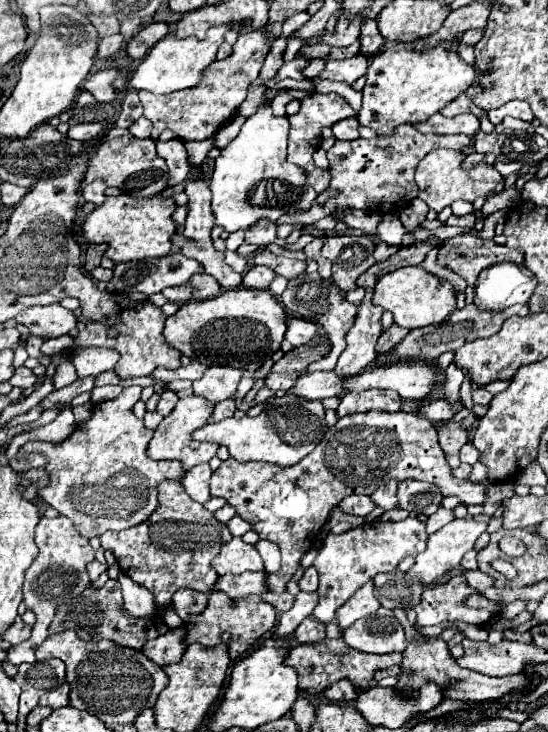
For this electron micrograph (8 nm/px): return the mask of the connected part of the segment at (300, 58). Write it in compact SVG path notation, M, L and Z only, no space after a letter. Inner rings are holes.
M296 54L294 60L290 62L284 62L284 66L278 70L278 74L274 76L274 80L284 80L284 78L292 78L292 80L304 80L304 74L302 70L308 66L310 58L306 58L304 54Z

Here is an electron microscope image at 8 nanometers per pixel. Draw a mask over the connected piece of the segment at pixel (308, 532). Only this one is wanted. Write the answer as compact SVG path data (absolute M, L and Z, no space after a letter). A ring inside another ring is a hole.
M370 410L364 414L350 414L346 418L340 418L336 426L328 428L324 440L314 448L312 454L308 454L304 460L300 460L294 468L274 468L274 464L238 464L234 458L228 458L222 462L222 466L212 474L210 480L210 494L222 496L226 504L236 508L236 514L252 524L252 530L258 532L260 538L272 540L282 550L282 566L278 572L266 576L266 584L270 592L286 592L288 580L296 574L300 566L300 558L312 548L312 544L318 540L324 524L330 518L330 512L334 506L340 504L342 498L350 494L366 494L370 496L374 488L384 484L386 480L424 480L432 482L440 488L444 496L456 496L464 504L482 504L486 500L486 486L484 484L472 484L468 480L458 480L452 476L450 466L446 464L444 452L438 446L438 432L434 432L434 426L430 420L408 414L408 412L380 412Z

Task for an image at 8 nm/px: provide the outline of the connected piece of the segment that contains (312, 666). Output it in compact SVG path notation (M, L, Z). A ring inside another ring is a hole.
M326 638L320 644L300 644L300 646L294 646L288 652L284 664L292 666L296 670L296 674L298 674L298 688L302 692L320 694L330 684L334 684L338 680L350 680L358 690L364 690L364 688L368 688L374 682L374 673L376 670L386 670L386 668L390 668L392 665L400 665L401 661L402 653L399 652L383 655L354 652L354 648L348 648L342 638L334 638L334 640Z

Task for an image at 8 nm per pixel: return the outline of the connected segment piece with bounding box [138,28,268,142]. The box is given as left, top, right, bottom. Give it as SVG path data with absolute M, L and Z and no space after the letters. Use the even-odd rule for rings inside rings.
M262 28L262 32L246 32L238 36L232 54L226 60L216 60L214 64L210 64L198 88L190 88L190 92L172 92L170 96L138 92L144 106L144 116L154 124L150 138L156 142L166 128L178 134L178 138L184 142L212 138L222 126L226 126L236 116L238 106L246 98L248 84L258 78L266 54L266 30Z

